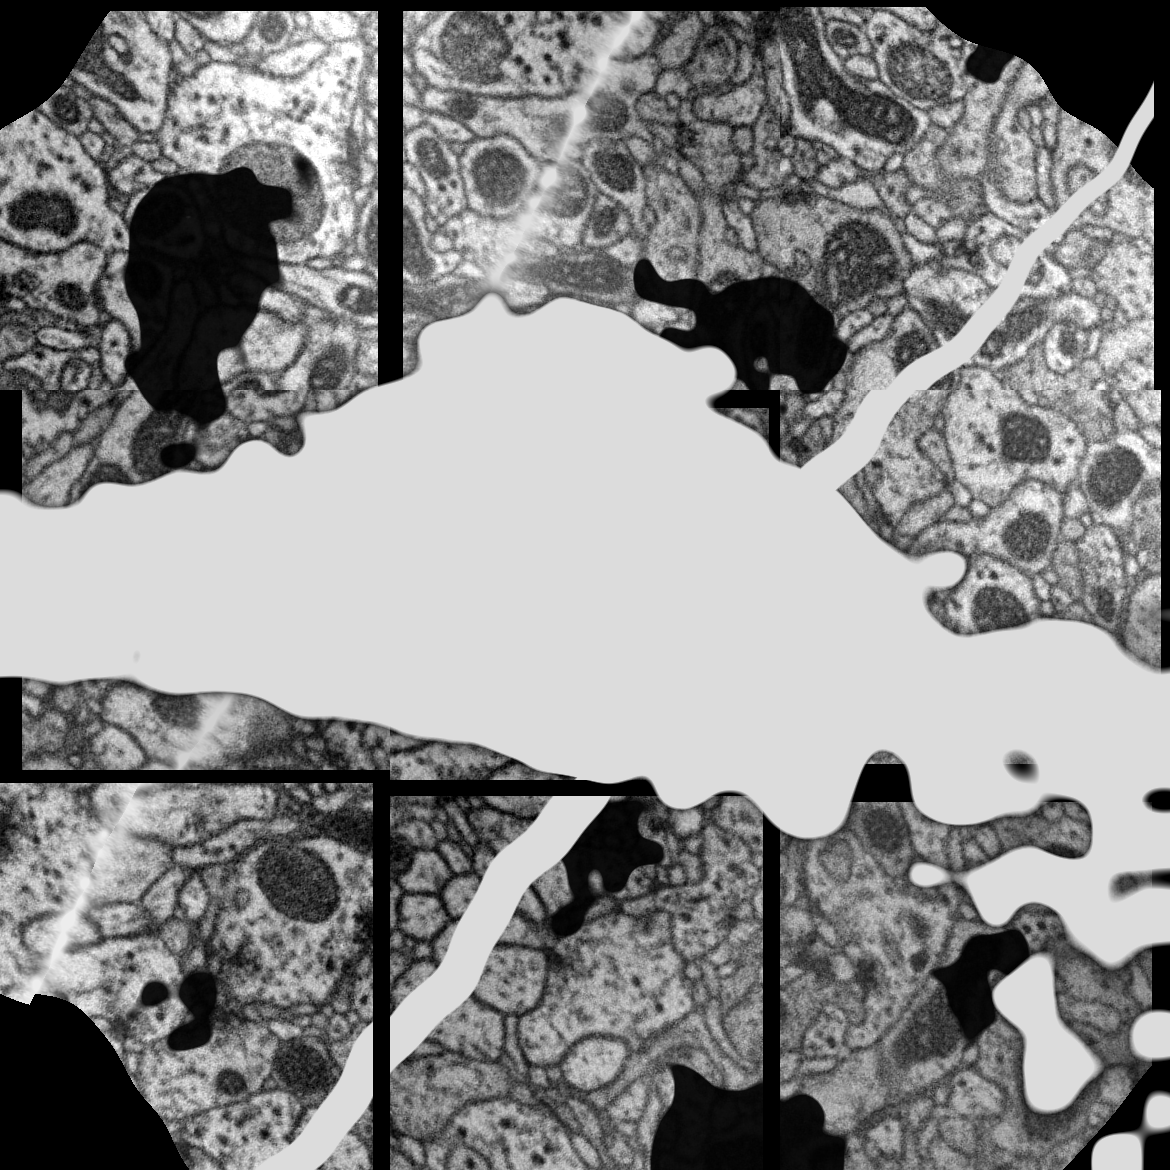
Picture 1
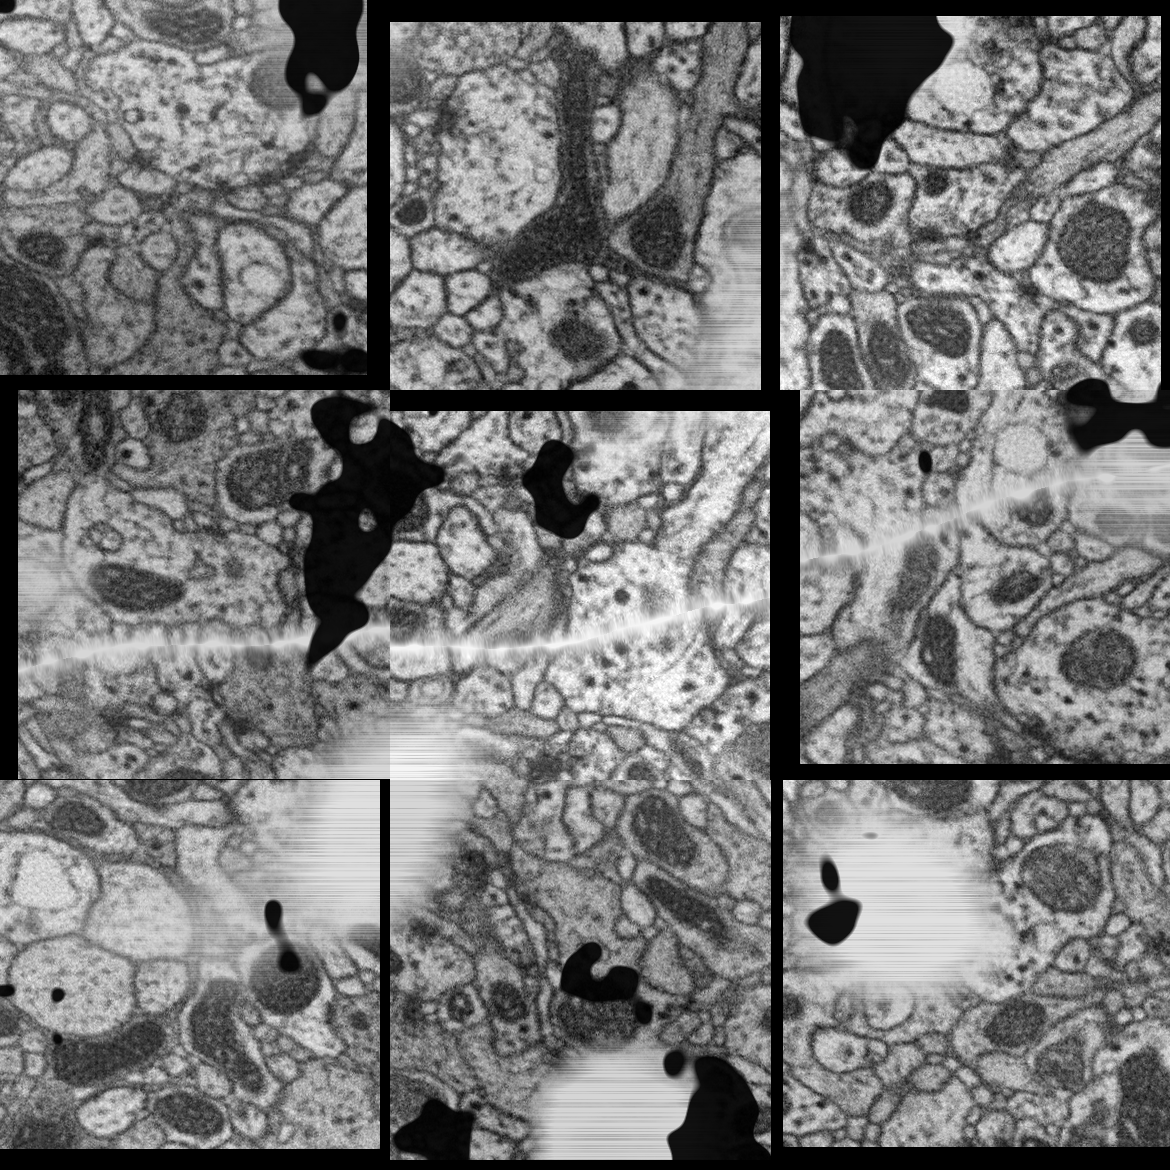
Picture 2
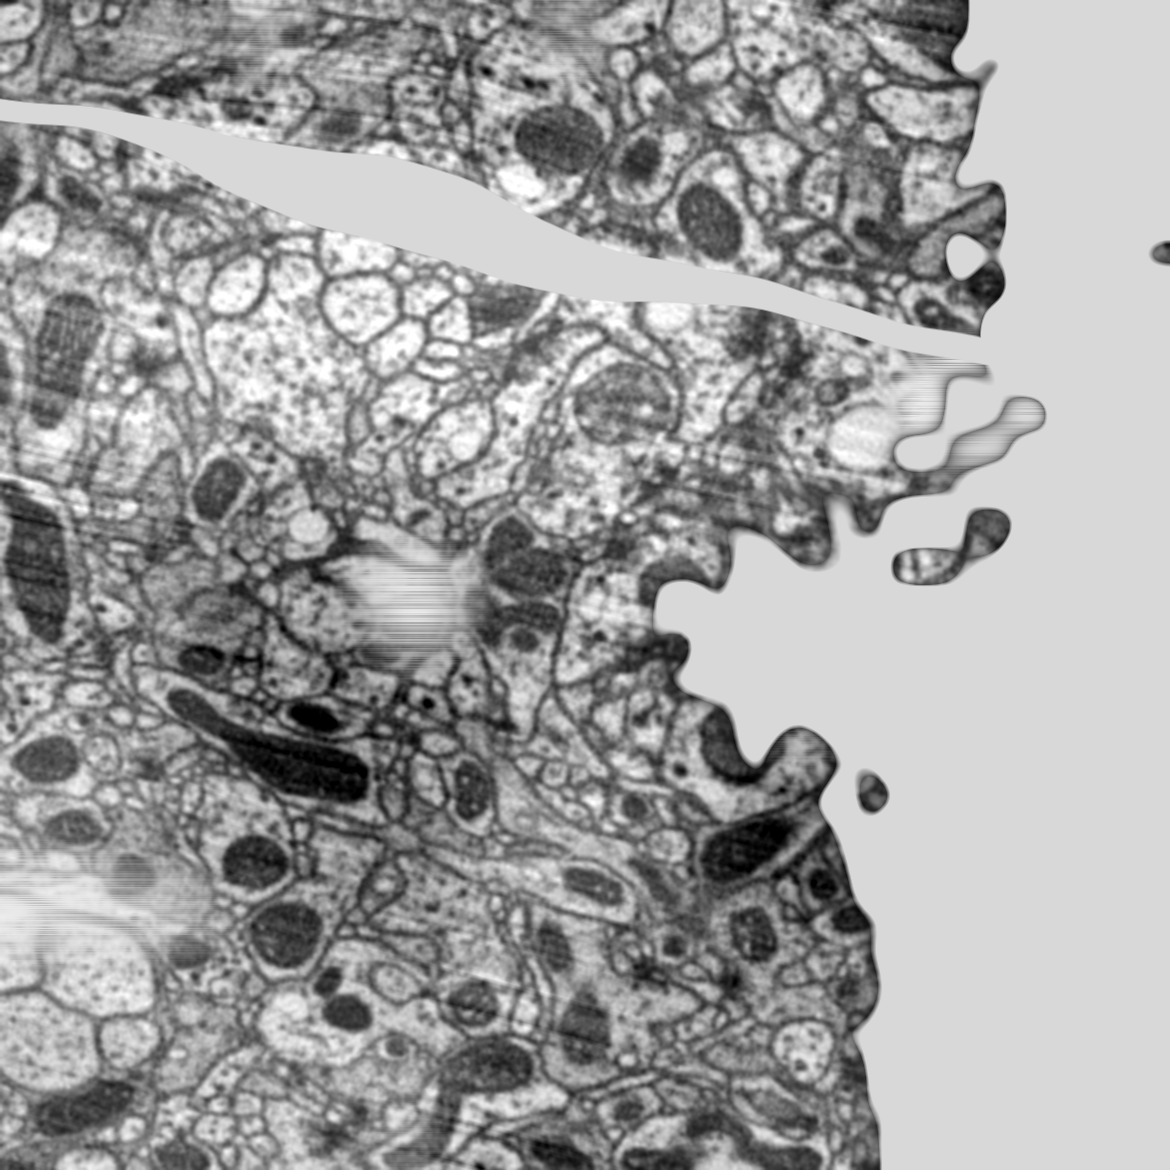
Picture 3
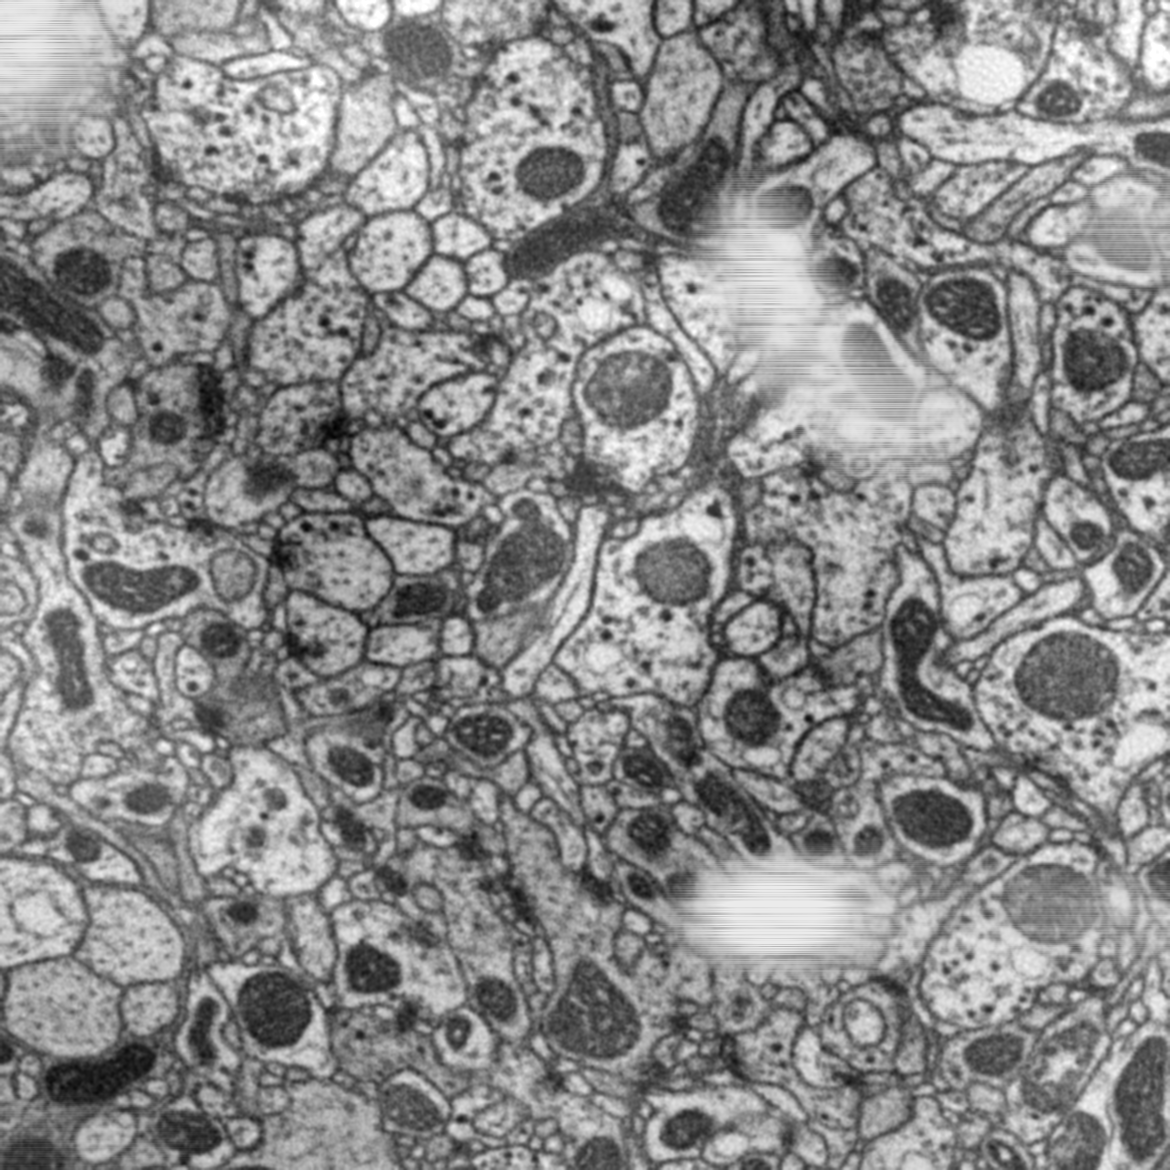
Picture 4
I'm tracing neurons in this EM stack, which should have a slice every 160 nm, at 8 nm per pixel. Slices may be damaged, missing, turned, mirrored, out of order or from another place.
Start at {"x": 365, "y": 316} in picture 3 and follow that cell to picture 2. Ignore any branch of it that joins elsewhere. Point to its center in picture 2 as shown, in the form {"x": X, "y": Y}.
{"x": 360, "y": 234}

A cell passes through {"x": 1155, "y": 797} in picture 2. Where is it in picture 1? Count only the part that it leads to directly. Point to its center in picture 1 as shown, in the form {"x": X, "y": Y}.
{"x": 293, "y": 60}

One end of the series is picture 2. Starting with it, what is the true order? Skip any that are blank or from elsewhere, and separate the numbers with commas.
2, 4, 1, 3

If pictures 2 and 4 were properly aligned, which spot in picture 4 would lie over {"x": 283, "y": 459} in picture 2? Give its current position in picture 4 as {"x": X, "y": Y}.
{"x": 277, "y": 458}

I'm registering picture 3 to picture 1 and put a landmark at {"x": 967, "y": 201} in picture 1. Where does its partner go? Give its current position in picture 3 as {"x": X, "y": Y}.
{"x": 551, "y": 1163}

